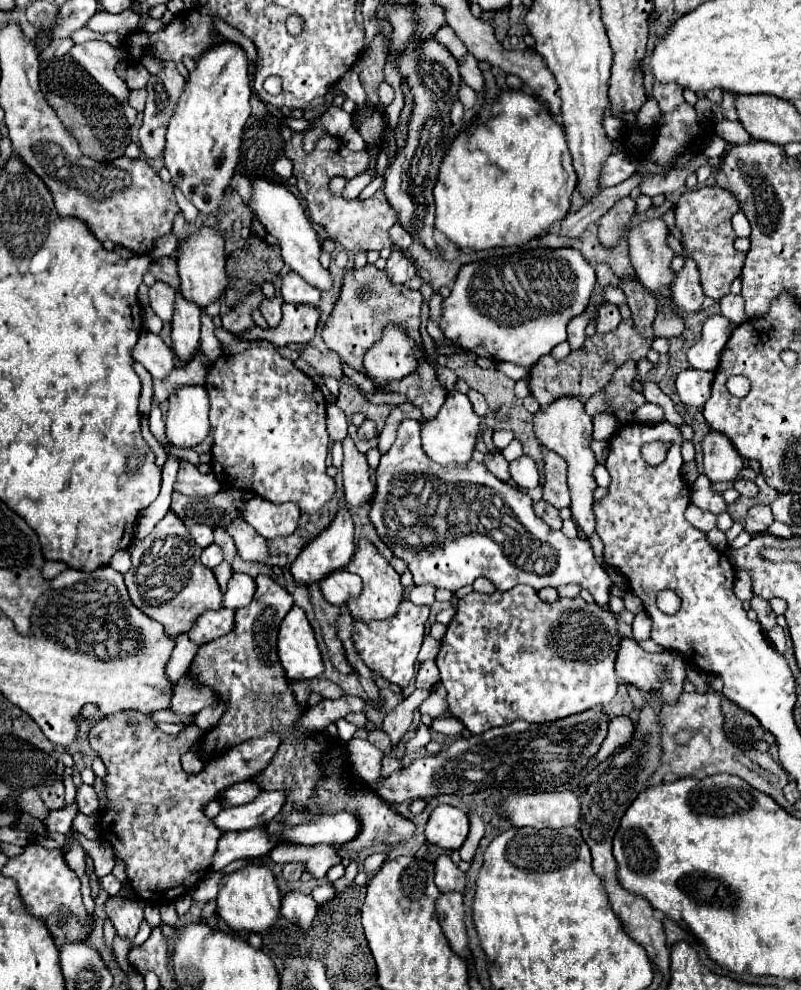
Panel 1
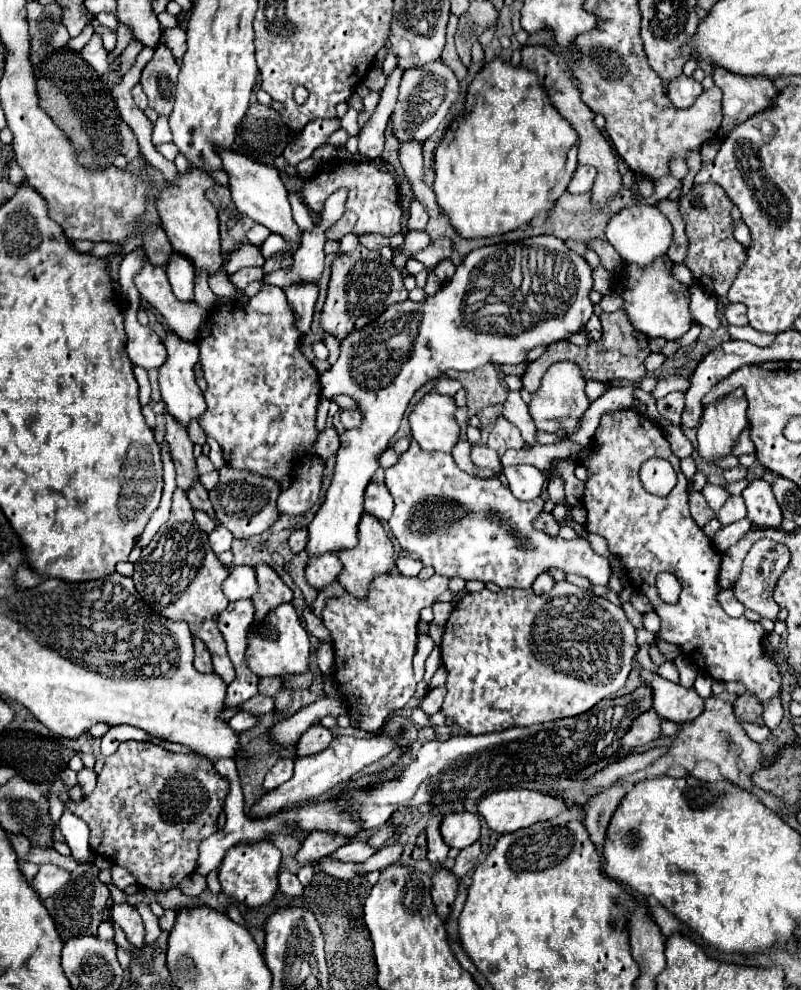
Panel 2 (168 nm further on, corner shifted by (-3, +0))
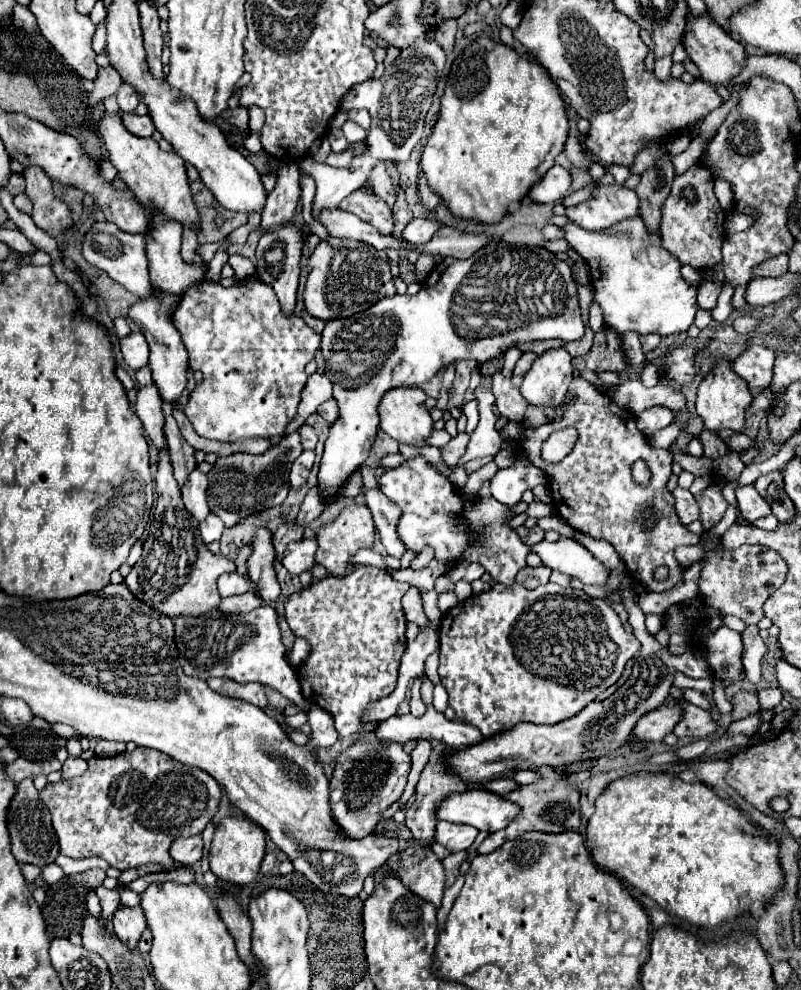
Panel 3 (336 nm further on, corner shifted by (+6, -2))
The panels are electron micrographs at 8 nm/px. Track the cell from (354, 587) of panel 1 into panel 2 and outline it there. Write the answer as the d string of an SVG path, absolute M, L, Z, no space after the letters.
M323 554L321 558L309 558L307 568L305 568L305 576L307 582L315 588L315 590L325 590L327 586L331 586L333 582L339 580L341 574L341 560L337 558L337 554Z

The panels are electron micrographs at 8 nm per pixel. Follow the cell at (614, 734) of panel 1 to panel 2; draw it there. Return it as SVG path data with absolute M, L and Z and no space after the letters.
M649 710L647 714L641 714L637 720L633 720L629 732L621 738L623 748L635 748L635 746L645 746L647 742L655 740L661 734L659 726L659 716Z

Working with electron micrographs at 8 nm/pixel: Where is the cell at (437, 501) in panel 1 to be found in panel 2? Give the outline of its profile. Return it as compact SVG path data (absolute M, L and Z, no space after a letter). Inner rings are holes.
M409 436L409 450L403 452L395 466L385 470L385 486L389 488L391 496L395 498L395 510L389 518L389 528L397 538L403 550L417 554L423 566L433 566L435 574L445 578L463 578L463 580L481 580L493 582L499 588L531 588L535 578L543 572L561 570L565 574L579 574L585 576L593 586L607 586L609 580L609 562L607 558L599 556L591 544L583 538L563 540L561 536L549 536L533 526L533 520L543 510L545 500L539 496L531 502L517 500L511 490L501 484L497 476L483 478L471 476L463 472L453 456L449 454L431 454L417 446L415 438ZM447 508L455 510L455 520L445 518L449 516Z

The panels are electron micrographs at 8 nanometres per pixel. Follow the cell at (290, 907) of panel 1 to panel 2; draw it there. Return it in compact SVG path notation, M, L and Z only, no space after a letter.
M289 870L279 872L279 890L289 898L303 898L303 892L305 892L303 884Z

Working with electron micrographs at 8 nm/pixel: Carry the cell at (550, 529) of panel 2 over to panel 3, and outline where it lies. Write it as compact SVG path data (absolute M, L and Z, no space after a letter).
M520 526L518 530L518 536L520 536L520 540L524 542L524 544L538 544L538 542L542 542L544 540L544 530L540 528L540 526L532 526L532 528L526 528L526 526Z

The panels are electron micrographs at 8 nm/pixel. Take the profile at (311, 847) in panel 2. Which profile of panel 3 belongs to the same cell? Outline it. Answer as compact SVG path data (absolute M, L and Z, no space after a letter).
M372 730L364 732L364 736L336 756L336 768L330 780L330 802L336 806L334 818L346 836L360 838L374 832L382 812L402 796L410 766L410 756L402 744L380 742Z

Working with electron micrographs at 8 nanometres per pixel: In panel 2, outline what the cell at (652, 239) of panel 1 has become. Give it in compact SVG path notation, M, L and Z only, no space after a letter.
M639 204L623 208L617 216L613 216L611 222L607 224L605 236L625 262L637 264L639 268L647 268L657 258L663 258L667 254L669 246L673 244L673 226L657 206Z

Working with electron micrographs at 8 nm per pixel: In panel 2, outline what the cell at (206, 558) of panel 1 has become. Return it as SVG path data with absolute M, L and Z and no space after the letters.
M217 526L209 534L209 544L211 544L211 550L215 552L215 556L219 556L221 552L227 552L231 548L231 540L233 540L233 534L229 534L229 530L225 530L225 526Z

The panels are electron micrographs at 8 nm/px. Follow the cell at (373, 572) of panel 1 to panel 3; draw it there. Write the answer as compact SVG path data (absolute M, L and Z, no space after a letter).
M358 506L358 508L344 508L334 522L324 524L316 532L316 542L318 542L318 552L316 552L316 562L326 566L326 570L334 576L344 576L348 572L348 558L360 550L360 548L370 548L374 542L374 520L368 510L368 506Z

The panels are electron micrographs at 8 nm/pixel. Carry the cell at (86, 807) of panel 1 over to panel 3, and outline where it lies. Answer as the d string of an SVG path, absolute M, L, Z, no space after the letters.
M68 756L66 762L62 764L62 778L74 778L74 776L80 776L80 774L84 774L84 770L86 770L86 760L84 760L84 758Z

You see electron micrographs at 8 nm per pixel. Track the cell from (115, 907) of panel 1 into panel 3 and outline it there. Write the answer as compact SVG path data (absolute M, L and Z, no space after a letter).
M118 908L114 912L112 924L114 924L114 934L130 950L136 950L138 940L146 928L146 920L144 920L144 914L140 912L140 908Z

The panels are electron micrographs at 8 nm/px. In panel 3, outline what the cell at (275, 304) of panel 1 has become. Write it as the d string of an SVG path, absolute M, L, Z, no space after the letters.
M246 276L230 288L212 280L200 280L200 284L188 286L172 314L172 322L182 334L190 368L200 370L204 376L192 390L184 408L184 414L192 422L196 434L220 442L236 442L246 436L284 434L284 428L296 416L300 392L308 378L304 366L314 360L314 354L320 348L320 334L316 334L300 316L284 314L272 286L254 276Z

